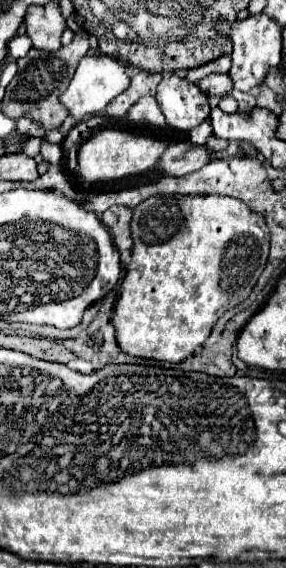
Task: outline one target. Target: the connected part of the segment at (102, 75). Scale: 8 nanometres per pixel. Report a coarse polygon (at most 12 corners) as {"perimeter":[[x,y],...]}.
{"perimeter":[[83,57],[61,95],[71,117],[89,119],[129,85],[113,57]]}

